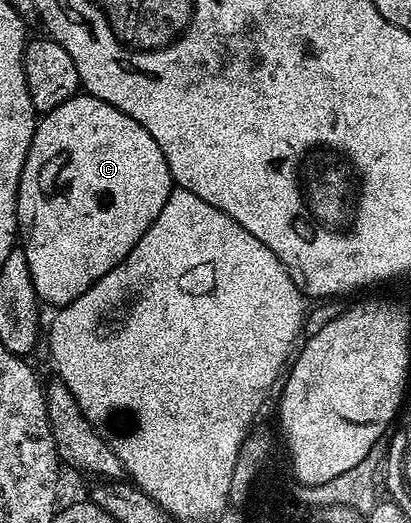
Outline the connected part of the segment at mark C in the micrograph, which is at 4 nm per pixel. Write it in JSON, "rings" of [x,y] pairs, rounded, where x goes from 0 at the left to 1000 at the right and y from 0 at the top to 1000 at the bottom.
{"rings":[[[187,180],[173,184],[161,195],[151,195],[151,203],[131,203],[131,210],[105,216],[95,224],[88,254],[73,272],[73,287],[63,294],[63,317],[54,325],[54,340],[44,356],[44,409],[39,411],[44,451],[54,461],[63,501],[71,503],[75,539],[95,572],[109,583],[112,579],[127,581],[124,585],[168,581],[180,577],[180,570],[209,562],[209,554],[219,554],[219,547],[229,539],[238,539],[238,532],[268,524],[268,516],[277,516],[277,509],[294,505],[307,493],[307,486],[316,486],[316,478],[326,478],[336,455],[345,455],[345,447],[355,447],[355,440],[365,440],[375,417],[384,417],[384,409],[394,409],[394,394],[404,394],[404,379],[418,367],[421,358],[418,335],[409,323],[404,302],[394,294],[384,272],[375,272],[375,264],[365,264],[365,249],[355,249],[336,233],[326,233],[326,226],[316,226],[316,218],[297,218],[297,210],[268,203],[268,195],[248,195],[248,187],[229,187],[212,180]]]}

